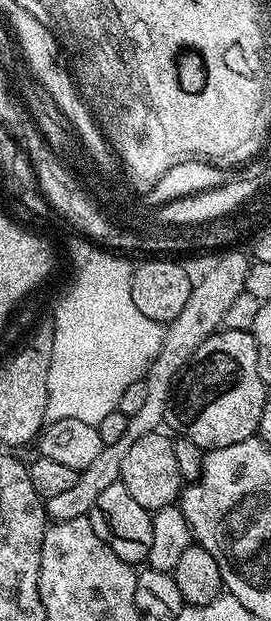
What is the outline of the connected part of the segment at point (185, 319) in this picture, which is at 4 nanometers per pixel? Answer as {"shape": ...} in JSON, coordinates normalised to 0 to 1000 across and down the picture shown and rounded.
{"shape":[[[897,406],[900,409],[834,407],[819,409],[827,414],[738,452],[731,448],[708,457],[697,488],[683,488],[668,507],[653,507],[653,514],[638,514],[613,525],[594,565],[572,573],[535,602],[528,654],[506,662],[506,668],[469,673],[469,697],[446,700],[446,707],[432,707],[432,713],[387,717],[373,733],[358,733],[358,739],[343,739],[343,746],[328,746],[328,752],[295,760],[284,778],[269,778],[269,784],[255,791],[207,800],[170,802],[173,829],[192,841],[325,831],[343,810],[358,810],[358,802],[373,799],[373,791],[387,791],[387,784],[417,784],[417,778],[443,773],[450,739],[472,731],[476,720],[487,720],[491,713],[502,713],[506,707],[528,700],[576,696],[594,686],[587,683],[616,678],[616,657],[631,647],[638,615],[705,583],[705,575],[727,565],[727,559],[742,559],[742,552],[756,552],[756,546],[812,535],[838,502],[863,494],[878,478],[900,477],[904,443],[919,425],[915,409],[908,406]]]}

